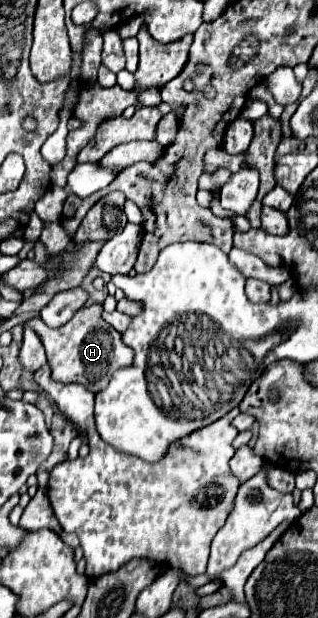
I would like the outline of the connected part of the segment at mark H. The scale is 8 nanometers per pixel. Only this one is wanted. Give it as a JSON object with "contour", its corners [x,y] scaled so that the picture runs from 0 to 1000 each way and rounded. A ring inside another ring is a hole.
{"contour":[[[321,492],[264,495],[226,518],[214,518],[189,531],[145,528],[132,515],[94,515],[75,521],[75,531],[101,531],[145,563],[164,615],[195,621],[252,618],[270,631],[308,638],[314,631],[327,631],[327,625],[340,625],[365,599],[415,589],[415,566],[390,560],[384,540],[371,534],[352,534],[352,528],[327,521],[321,505]]]}

